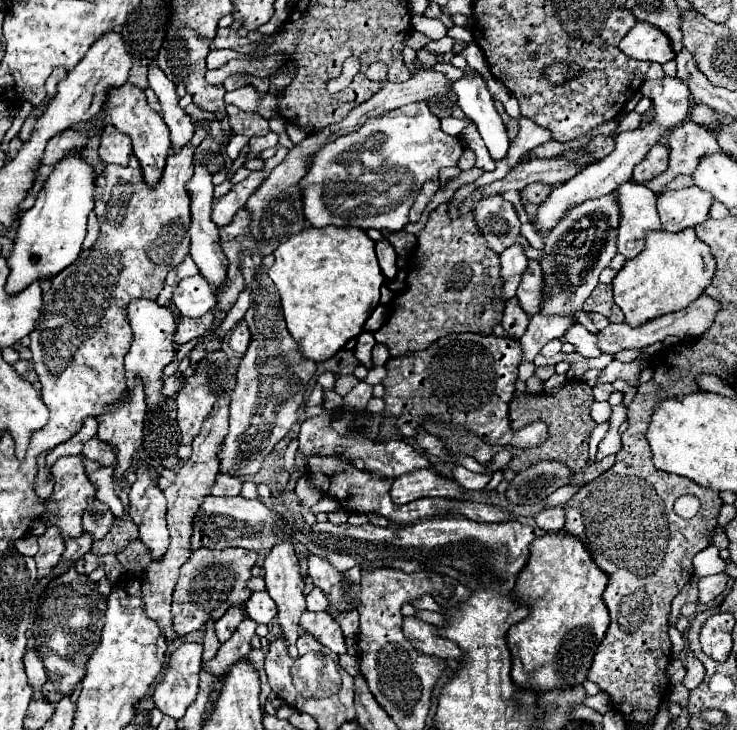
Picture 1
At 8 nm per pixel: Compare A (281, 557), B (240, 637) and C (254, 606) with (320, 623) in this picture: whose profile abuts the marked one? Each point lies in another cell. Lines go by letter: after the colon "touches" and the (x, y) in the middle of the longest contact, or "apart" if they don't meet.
A: touches (299, 622)
B: apart
C: apart

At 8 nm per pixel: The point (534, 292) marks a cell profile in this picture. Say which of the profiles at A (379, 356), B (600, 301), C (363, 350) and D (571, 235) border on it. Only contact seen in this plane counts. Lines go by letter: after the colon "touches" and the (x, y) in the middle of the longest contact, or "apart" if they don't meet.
A: apart
B: apart
C: apart
D: touches (543, 285)

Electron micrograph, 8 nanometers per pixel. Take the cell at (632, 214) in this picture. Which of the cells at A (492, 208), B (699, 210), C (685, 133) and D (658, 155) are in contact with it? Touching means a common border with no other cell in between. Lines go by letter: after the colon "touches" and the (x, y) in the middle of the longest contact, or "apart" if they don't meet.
A: apart
B: touches (657, 213)
C: touches (649, 189)
D: touches (636, 182)

